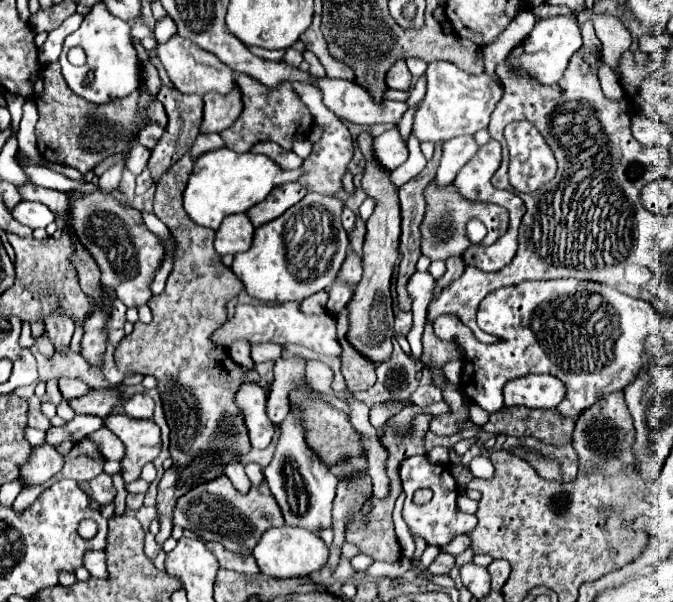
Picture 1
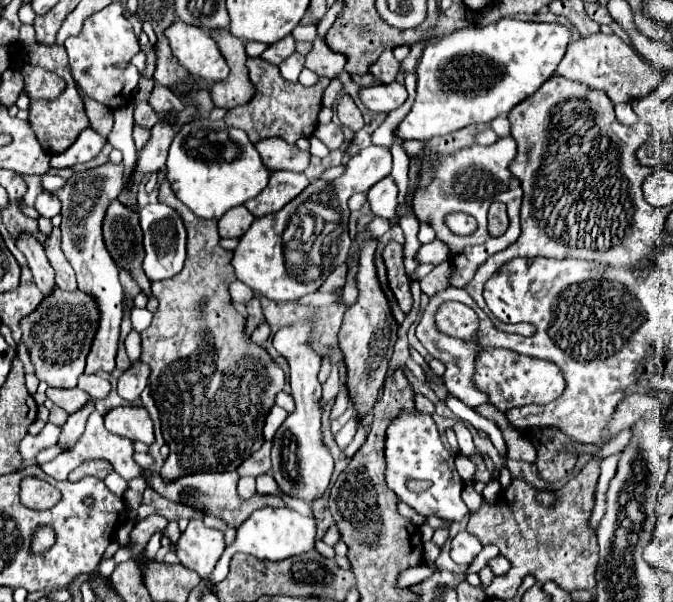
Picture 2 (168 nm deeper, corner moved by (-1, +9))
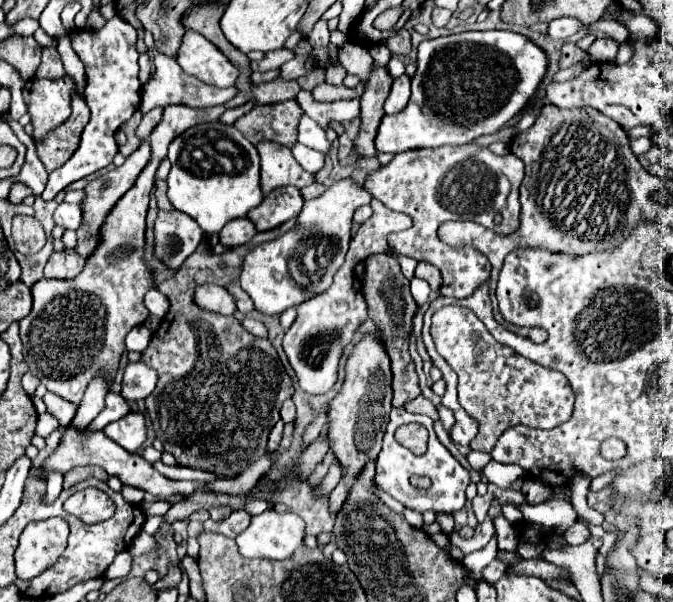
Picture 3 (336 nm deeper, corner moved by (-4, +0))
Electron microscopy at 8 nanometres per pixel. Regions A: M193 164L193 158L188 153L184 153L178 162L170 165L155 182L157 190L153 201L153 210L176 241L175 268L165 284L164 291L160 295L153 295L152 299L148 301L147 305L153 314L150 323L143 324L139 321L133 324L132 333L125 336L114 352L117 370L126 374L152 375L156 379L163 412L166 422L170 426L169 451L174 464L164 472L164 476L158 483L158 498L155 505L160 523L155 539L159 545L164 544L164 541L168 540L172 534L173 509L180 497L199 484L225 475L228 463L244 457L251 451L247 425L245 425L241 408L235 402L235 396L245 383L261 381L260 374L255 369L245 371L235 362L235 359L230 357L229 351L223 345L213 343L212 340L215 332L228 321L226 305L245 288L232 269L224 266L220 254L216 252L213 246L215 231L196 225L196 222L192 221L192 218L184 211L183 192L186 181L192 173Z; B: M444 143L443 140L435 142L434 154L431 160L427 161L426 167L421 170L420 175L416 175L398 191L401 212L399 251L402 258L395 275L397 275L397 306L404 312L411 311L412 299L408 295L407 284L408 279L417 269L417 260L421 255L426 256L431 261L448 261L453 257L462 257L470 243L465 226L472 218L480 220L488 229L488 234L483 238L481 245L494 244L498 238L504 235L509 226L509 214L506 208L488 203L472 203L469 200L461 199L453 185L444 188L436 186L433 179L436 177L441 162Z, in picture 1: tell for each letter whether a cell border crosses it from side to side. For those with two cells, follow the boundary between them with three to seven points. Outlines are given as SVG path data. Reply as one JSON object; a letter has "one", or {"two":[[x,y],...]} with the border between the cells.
{"A":"one","B":{"two":[[432,180],[423,191],[425,212],[420,225],[420,251],[422,254]]}}

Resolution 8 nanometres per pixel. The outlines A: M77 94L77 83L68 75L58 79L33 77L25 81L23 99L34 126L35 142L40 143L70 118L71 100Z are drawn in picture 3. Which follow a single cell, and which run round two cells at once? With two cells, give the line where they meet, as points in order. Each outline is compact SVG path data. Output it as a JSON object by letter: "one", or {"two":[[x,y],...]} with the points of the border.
{"A":"one"}

